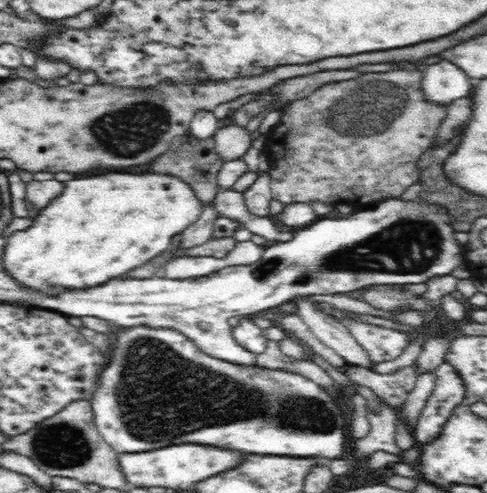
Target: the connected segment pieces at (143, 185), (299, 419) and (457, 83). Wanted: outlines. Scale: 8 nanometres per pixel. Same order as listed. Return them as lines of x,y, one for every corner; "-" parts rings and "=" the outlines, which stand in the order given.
104,174
66,182
66,190
38,209
32,224
6,238
4,269
27,288
94,288
168,250
170,238
204,212
188,184
160,174
=
134,325
126,332
116,336
116,348
112,352
112,362
101,370
100,388
97,388
89,400
93,419
100,436
120,454
134,454
144,451
155,451
175,444
204,444
216,445
224,449
238,449
239,452
256,453
258,455
286,455
296,458
322,456
322,458
340,458
346,452
346,438
344,438
344,420
340,410
334,406
332,398
326,396
326,389
302,375
280,369
269,369
254,365
241,366
214,358
202,352
189,338
175,329
148,328
147,325
=
439,61
424,67
422,72
421,85
428,101
447,108
456,100
468,98
471,79
458,66
448,61

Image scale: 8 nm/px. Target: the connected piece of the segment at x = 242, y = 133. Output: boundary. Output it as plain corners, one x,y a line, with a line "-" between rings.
227,122
225,127
220,127
212,139
217,157
224,163
240,159
251,146
248,131
232,122

